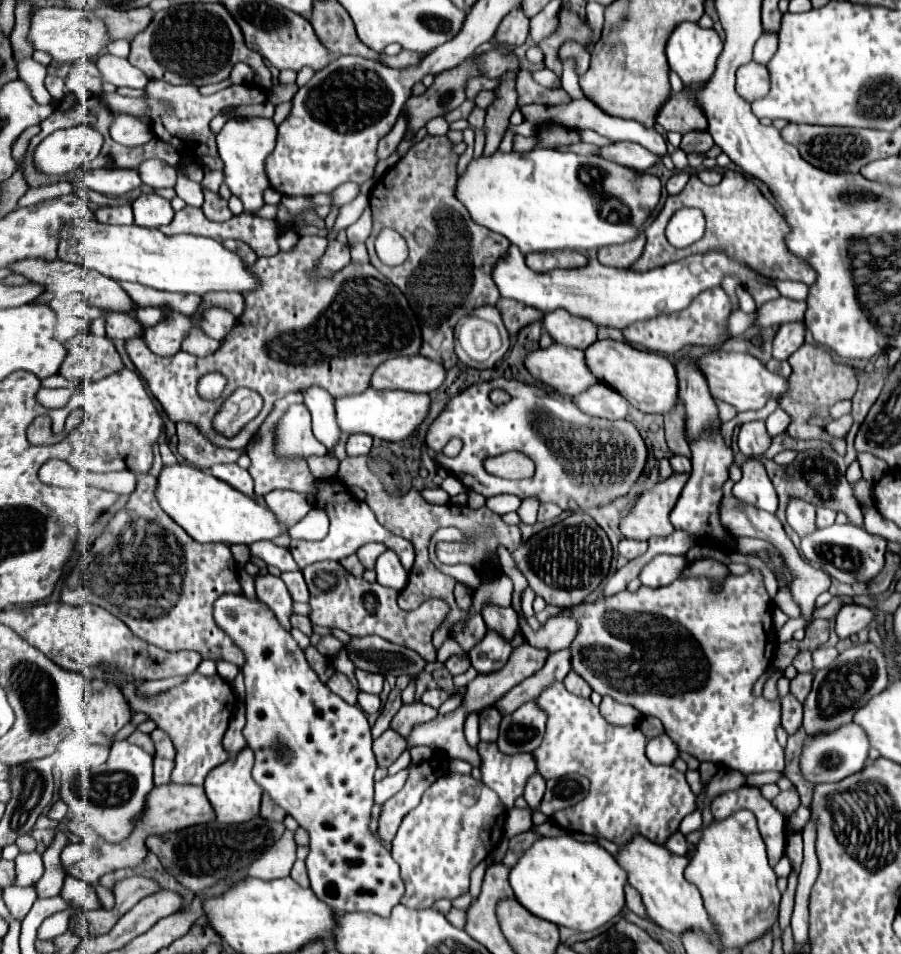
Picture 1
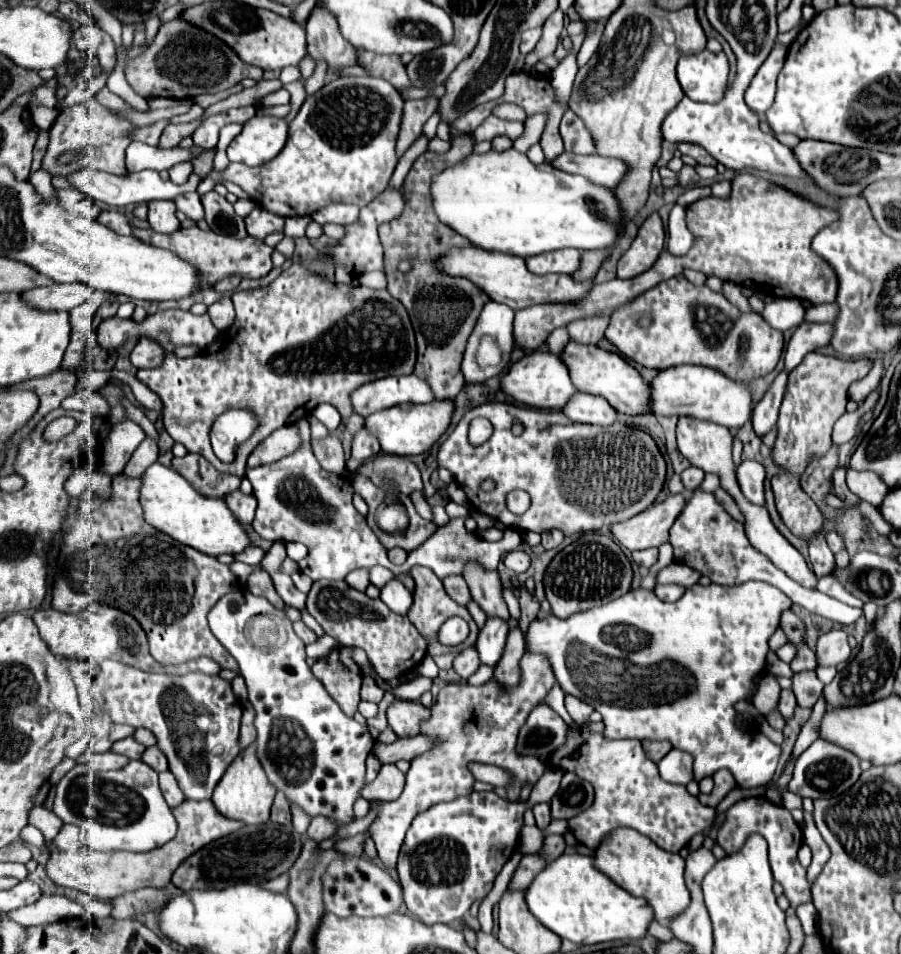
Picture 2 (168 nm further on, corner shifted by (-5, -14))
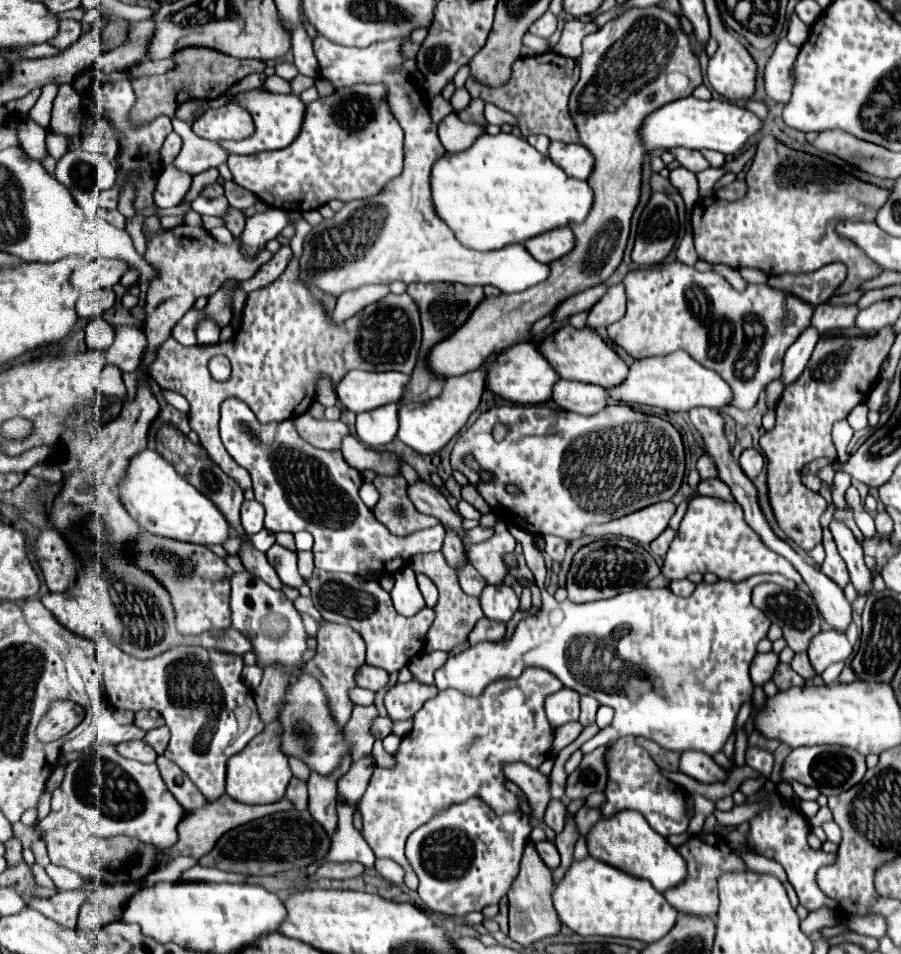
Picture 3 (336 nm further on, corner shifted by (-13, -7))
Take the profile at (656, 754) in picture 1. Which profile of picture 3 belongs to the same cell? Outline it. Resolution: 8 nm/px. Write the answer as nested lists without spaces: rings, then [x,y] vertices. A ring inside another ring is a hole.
[[[685,750],[679,758],[679,772],[709,784],[709,782],[717,782],[717,780],[725,780],[727,772],[723,768],[719,768],[711,756],[697,752],[697,750]]]

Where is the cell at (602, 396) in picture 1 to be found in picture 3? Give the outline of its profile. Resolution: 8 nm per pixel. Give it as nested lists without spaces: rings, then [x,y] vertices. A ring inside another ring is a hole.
[[[559,380],[553,388],[553,400],[569,412],[577,412],[583,416],[593,416],[601,412],[609,402],[607,390],[595,384],[583,384],[583,382],[569,382]]]

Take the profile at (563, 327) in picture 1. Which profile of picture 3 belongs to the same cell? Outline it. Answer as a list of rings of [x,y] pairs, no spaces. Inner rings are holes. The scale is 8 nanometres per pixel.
[[[613,284],[609,292],[591,308],[587,316],[587,328],[601,328],[617,322],[625,314],[625,288],[623,284]]]

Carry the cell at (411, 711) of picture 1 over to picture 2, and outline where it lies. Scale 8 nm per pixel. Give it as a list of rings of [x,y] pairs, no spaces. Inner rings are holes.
[[[395,699],[387,707],[387,721],[389,721],[389,727],[395,731],[397,737],[419,735],[419,723],[423,719],[427,719],[427,715],[431,715],[429,709],[417,701]]]

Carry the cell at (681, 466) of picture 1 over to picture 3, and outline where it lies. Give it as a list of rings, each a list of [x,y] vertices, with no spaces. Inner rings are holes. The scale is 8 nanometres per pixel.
[[[705,454],[697,460],[697,470],[699,470],[701,480],[707,480],[707,478],[715,478],[715,476],[717,476],[717,468],[715,468],[715,464],[713,464],[711,458],[705,456]]]

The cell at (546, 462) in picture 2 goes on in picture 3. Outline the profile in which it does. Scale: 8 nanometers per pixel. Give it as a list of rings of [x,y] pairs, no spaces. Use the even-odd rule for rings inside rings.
[[[503,404],[483,412],[471,428],[459,434],[451,452],[451,466],[469,478],[469,482],[491,506],[493,514],[505,524],[517,526],[533,536],[553,534],[571,542],[579,538],[589,524],[603,524],[615,518],[623,518],[649,504],[671,500],[685,476],[685,450],[681,434],[667,420],[635,412],[625,404],[609,404],[605,410],[593,416],[551,410],[547,406]],[[499,422],[509,428],[501,442],[493,438],[493,428]],[[465,456],[473,456],[481,470],[493,472],[493,482],[483,484],[479,474],[463,464]],[[507,484],[521,486],[523,496],[509,496],[505,490]]]

